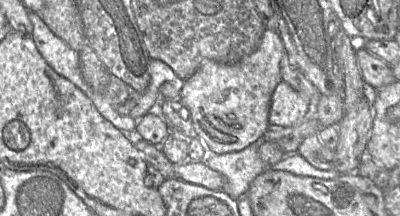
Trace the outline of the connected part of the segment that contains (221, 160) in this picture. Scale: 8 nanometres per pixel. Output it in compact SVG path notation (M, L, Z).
M260 139L240 151L214 153L204 162L224 177L222 191L235 199L247 196L253 180L267 169L267 164L258 153L262 143L263 139Z

